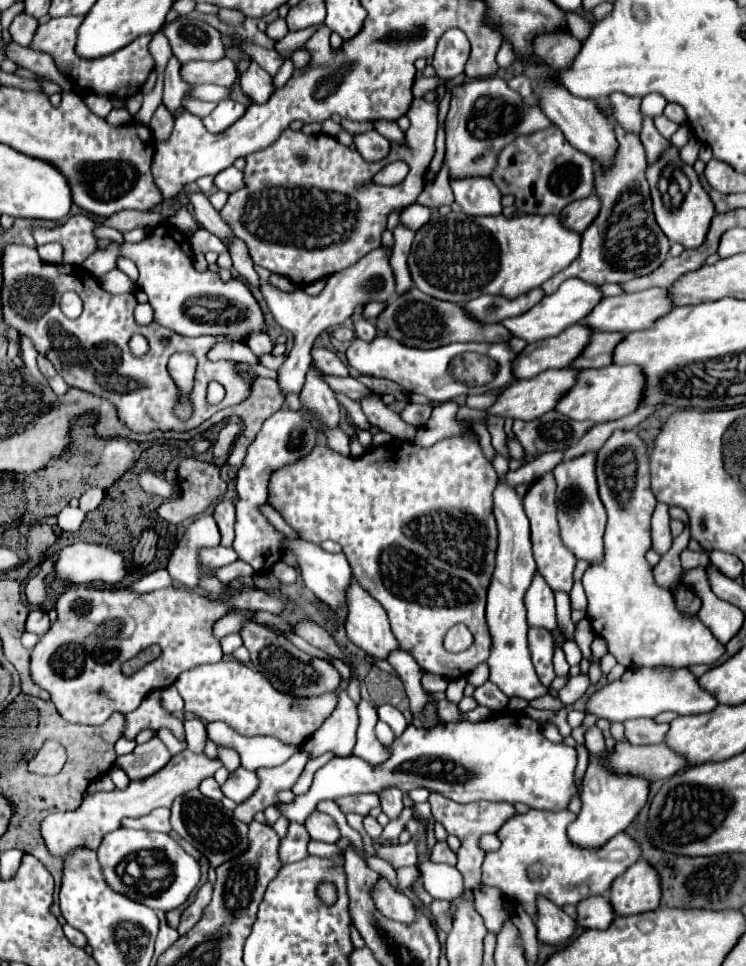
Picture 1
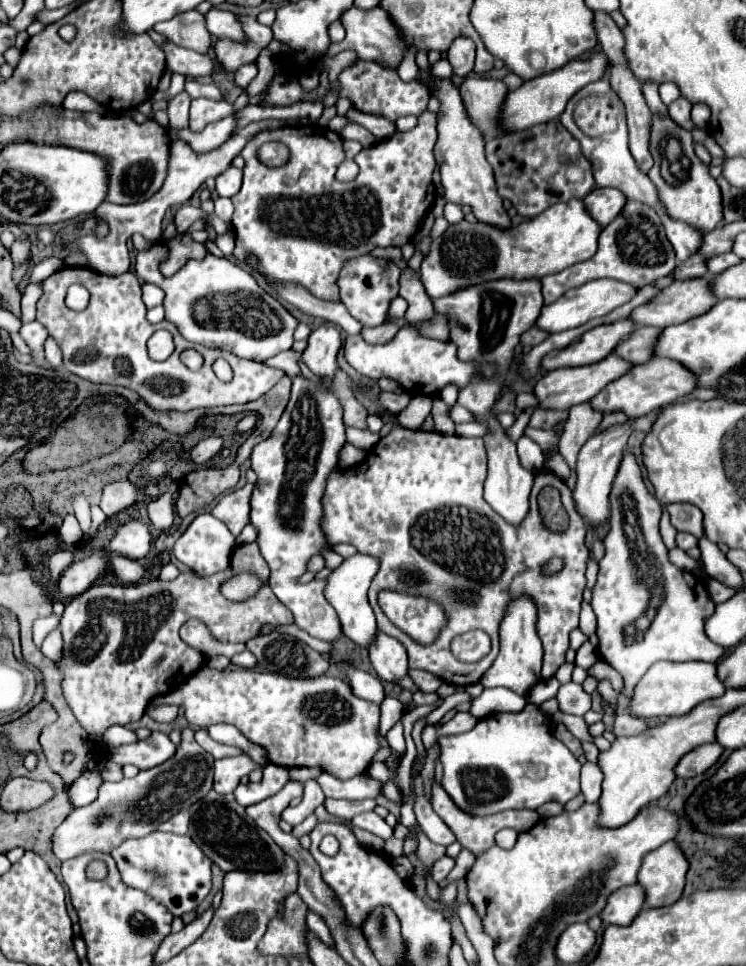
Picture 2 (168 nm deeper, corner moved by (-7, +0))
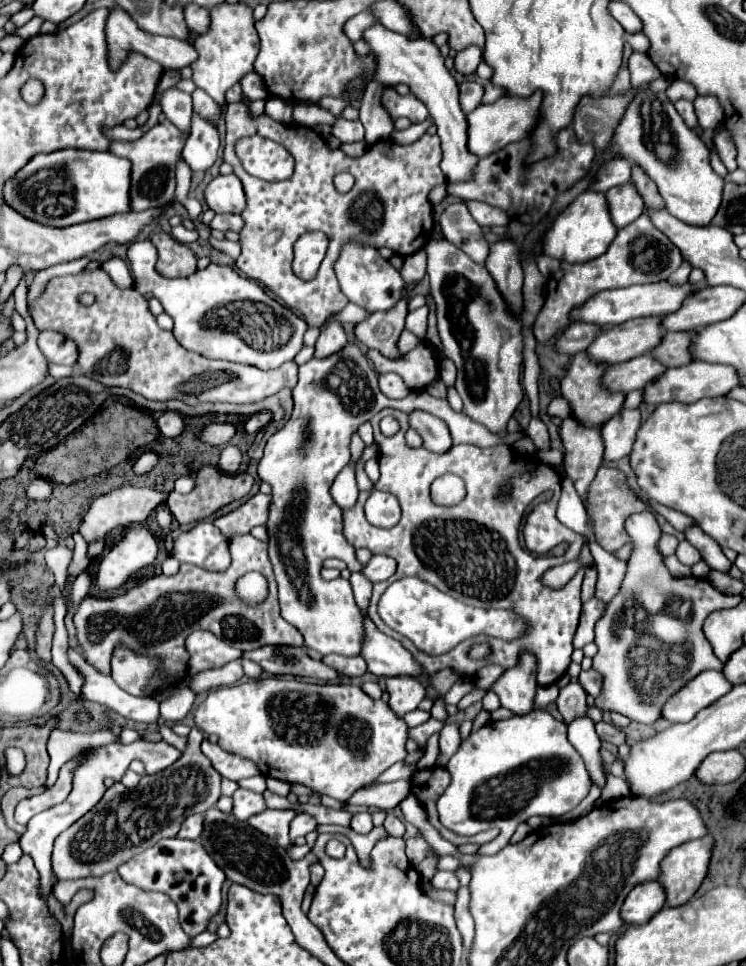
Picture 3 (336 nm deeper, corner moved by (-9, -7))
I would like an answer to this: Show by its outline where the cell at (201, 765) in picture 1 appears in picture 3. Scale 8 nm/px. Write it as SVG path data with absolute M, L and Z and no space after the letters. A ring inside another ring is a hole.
M193 727L185 753L171 767L155 775L145 775L133 791L121 783L107 789L89 813L55 839L51 855L55 879L71 881L117 871L117 867L123 861L129 861L135 853L153 847L163 837L175 837L185 817L211 809L221 797L221 775L215 773L211 761L203 757L199 749L201 741L203 731Z

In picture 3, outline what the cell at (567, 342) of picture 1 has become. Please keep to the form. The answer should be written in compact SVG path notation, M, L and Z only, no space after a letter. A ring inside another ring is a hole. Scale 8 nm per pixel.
M641 317L615 325L601 333L587 349L589 357L607 365L623 363L633 357L645 355L663 339L663 317Z

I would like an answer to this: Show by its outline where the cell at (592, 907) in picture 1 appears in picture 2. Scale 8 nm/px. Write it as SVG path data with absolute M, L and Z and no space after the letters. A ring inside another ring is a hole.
M633 884L633 886L623 886L621 890L615 890L609 896L609 902L605 904L605 910L601 910L599 916L603 924L629 926L641 908L643 908L643 890L641 886Z

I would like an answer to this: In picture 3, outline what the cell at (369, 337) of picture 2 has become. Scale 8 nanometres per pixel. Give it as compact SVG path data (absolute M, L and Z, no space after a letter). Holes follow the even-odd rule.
M405 329L405 331L401 333L397 345L399 345L399 351L401 351L401 353L409 353L411 349L415 349L415 345L419 345L419 341L421 341L419 337L415 337L411 331Z

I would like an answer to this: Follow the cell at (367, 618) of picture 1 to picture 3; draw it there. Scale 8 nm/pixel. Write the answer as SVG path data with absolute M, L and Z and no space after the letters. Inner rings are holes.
M389 677L387 691L389 691L389 707L399 719L403 719L405 713L415 711L425 697L425 687L421 685L419 679L413 677Z

